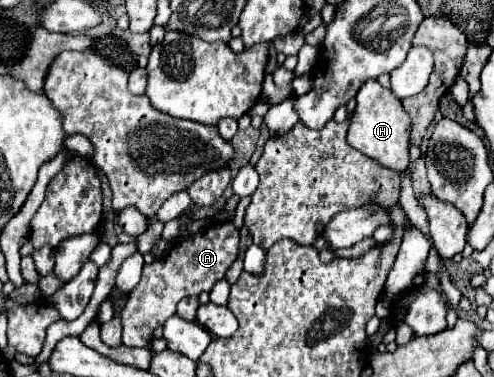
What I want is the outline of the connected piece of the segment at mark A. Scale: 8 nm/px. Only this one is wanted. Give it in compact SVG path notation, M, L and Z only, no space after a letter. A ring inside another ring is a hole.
M232 222L206 226L196 236L178 242L164 258L144 266L142 280L128 294L122 318L122 342L126 346L146 346L152 340L152 330L164 324L176 312L176 304L186 296L210 292L214 282L224 278L226 270L238 256L238 230Z

